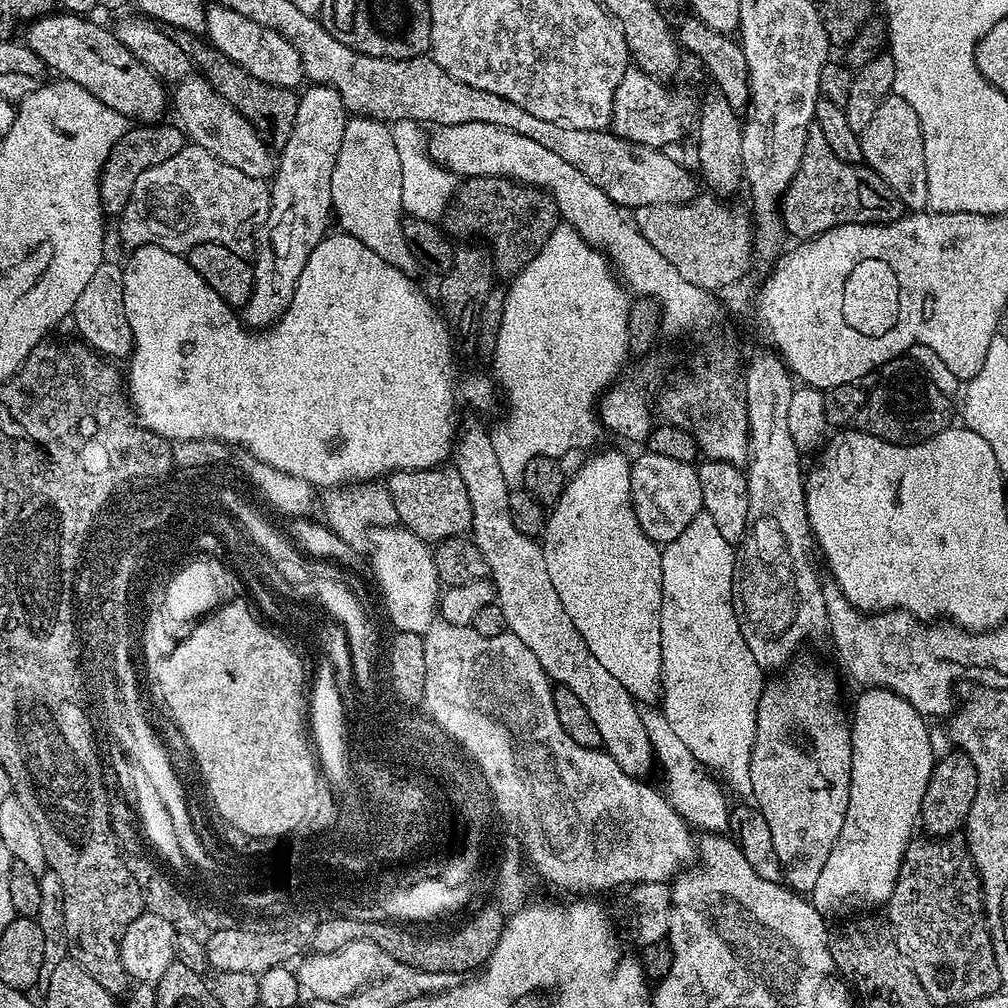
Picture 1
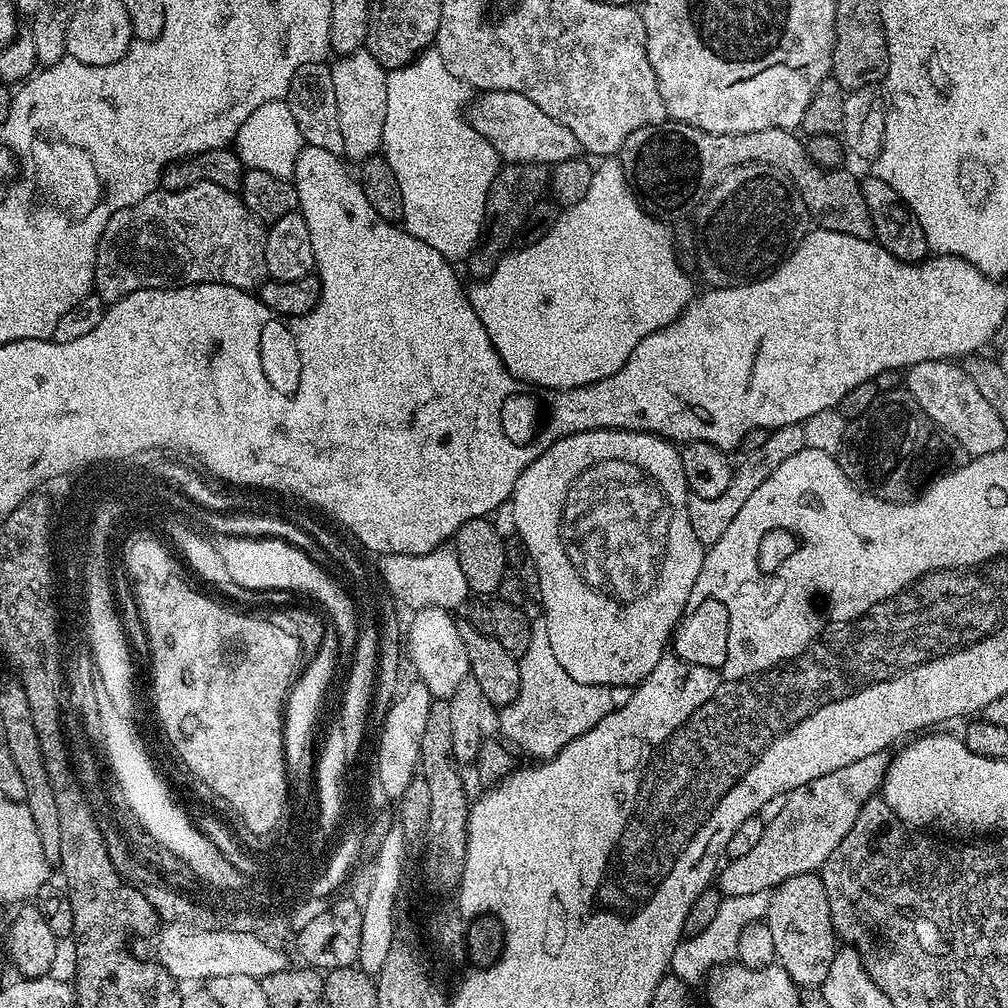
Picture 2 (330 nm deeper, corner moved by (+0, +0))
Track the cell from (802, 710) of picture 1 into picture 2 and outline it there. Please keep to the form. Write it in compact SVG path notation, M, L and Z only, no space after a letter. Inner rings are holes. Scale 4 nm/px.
M816 872L798 874L778 885L768 896L768 914L766 923L770 934L774 934L774 950L780 967L785 968L790 978L801 990L819 989L826 982L826 974L830 974L830 962L834 962L838 951L838 937L830 918L830 902L826 898L826 890L822 886Z

